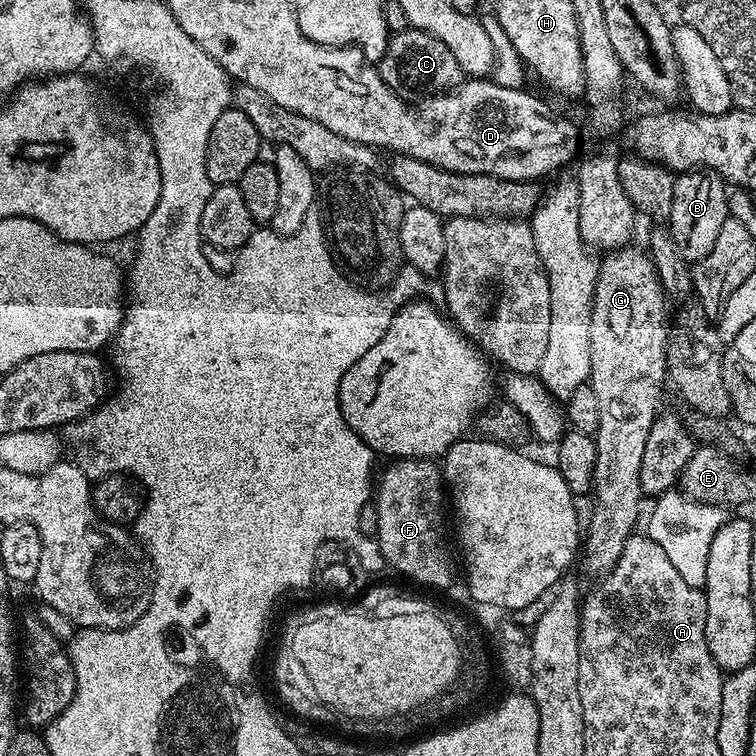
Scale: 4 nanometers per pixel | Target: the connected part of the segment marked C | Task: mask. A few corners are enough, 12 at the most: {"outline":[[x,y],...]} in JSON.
{"outline":[[411,26],[389,35],[378,71],[406,101],[466,79],[446,42]]}

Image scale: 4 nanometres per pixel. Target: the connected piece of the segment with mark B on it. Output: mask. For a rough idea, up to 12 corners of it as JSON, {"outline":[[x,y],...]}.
{"outline":[[711,170],[673,179],[666,228],[685,262],[706,258],[730,215]]}

